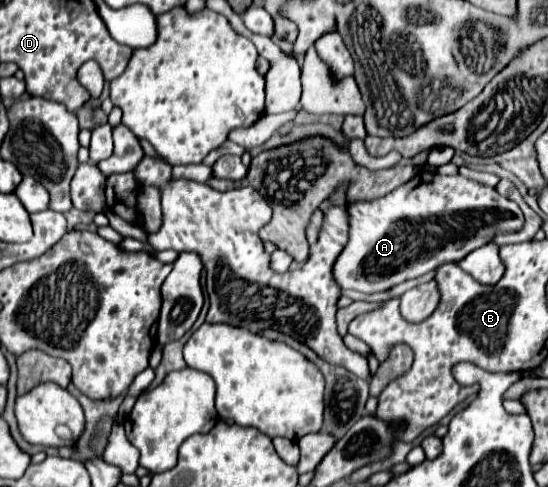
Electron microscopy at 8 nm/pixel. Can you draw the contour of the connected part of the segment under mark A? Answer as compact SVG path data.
M419 171L411 181L397 187L389 195L375 201L359 201L349 205L349 243L333 265L333 273L341 289L363 293L387 291L407 279L425 275L443 263L459 261L471 251L487 245L497 235L515 233L523 227L523 213L517 203L501 197L493 187L479 185L461 175L445 177L431 171Z

